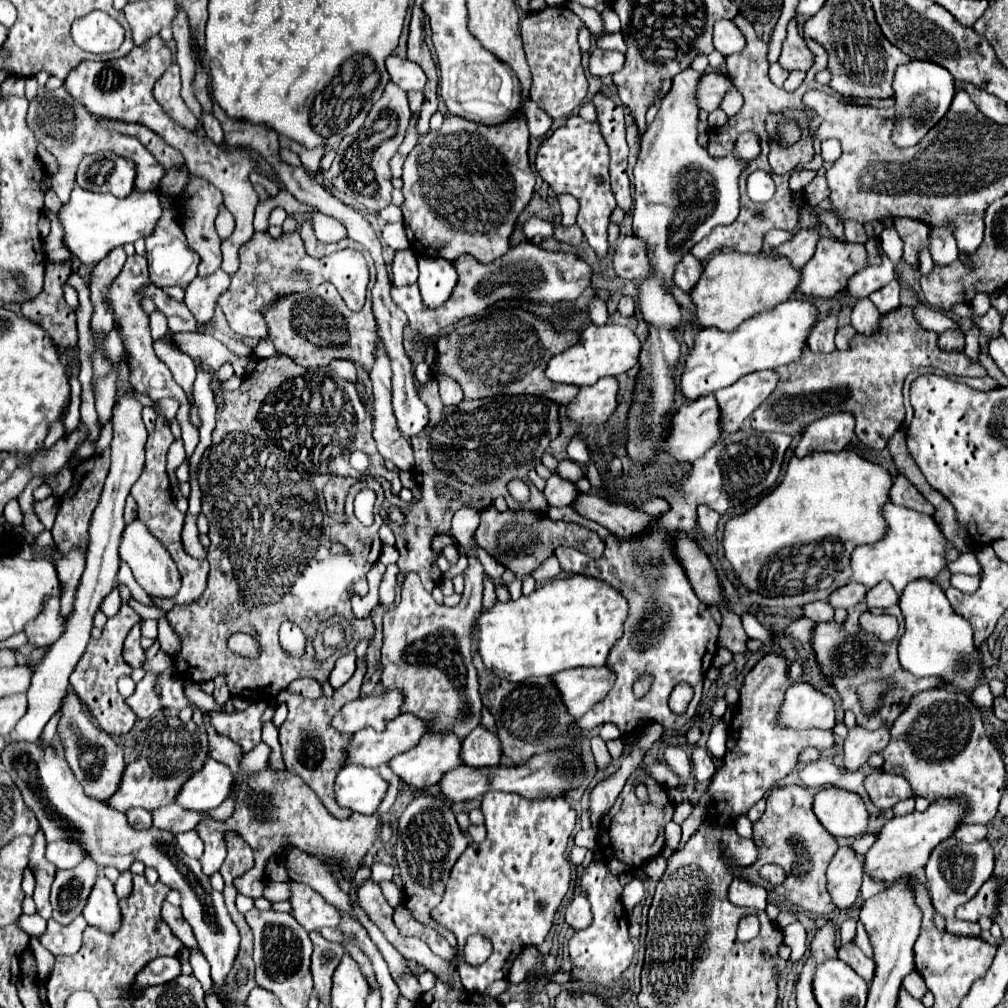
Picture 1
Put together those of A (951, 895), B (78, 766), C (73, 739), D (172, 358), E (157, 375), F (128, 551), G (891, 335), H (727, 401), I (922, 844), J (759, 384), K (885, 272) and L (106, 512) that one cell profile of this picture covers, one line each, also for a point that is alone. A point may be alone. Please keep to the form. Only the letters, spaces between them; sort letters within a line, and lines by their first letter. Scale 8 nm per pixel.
A
B C
D
E
F
G
H J
I
K
L

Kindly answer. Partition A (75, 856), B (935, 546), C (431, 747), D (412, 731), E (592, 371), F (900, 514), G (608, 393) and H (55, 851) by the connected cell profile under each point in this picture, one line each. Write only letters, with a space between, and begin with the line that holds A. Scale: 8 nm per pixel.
A H
B F
C
D
E
G

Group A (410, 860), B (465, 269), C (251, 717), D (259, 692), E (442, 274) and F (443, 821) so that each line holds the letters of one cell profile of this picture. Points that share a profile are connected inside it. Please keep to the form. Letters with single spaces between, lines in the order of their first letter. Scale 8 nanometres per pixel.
A F
B
C
D
E

